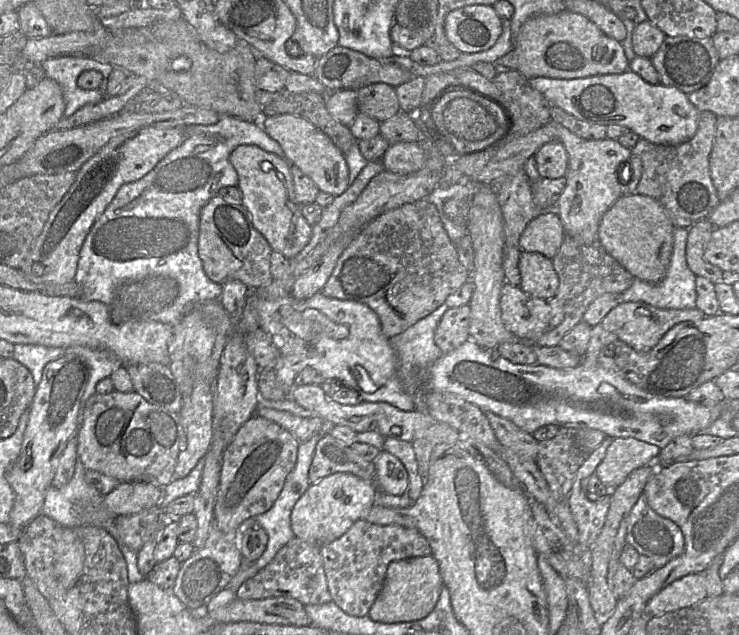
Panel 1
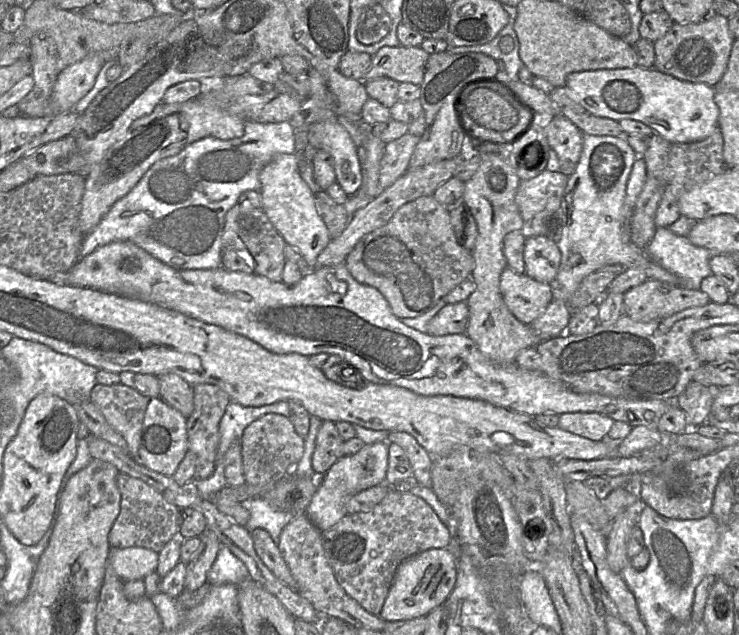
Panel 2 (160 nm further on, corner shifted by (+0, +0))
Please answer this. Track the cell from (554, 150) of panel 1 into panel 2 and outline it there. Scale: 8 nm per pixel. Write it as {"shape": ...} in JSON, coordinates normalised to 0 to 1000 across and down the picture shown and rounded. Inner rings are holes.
{"shape":[[[762,181],[751,183],[737,211],[744,233],[754,243],[756,269],[771,277],[779,266],[789,233],[789,208]]]}

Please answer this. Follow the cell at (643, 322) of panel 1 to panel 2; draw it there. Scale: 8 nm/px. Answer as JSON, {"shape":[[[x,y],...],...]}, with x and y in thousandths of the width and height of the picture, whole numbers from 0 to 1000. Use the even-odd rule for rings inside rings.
{"shape":[[[877,439],[844,461],[844,494],[858,506],[878,507],[903,501],[923,488],[961,477],[959,466],[945,457]]]}

